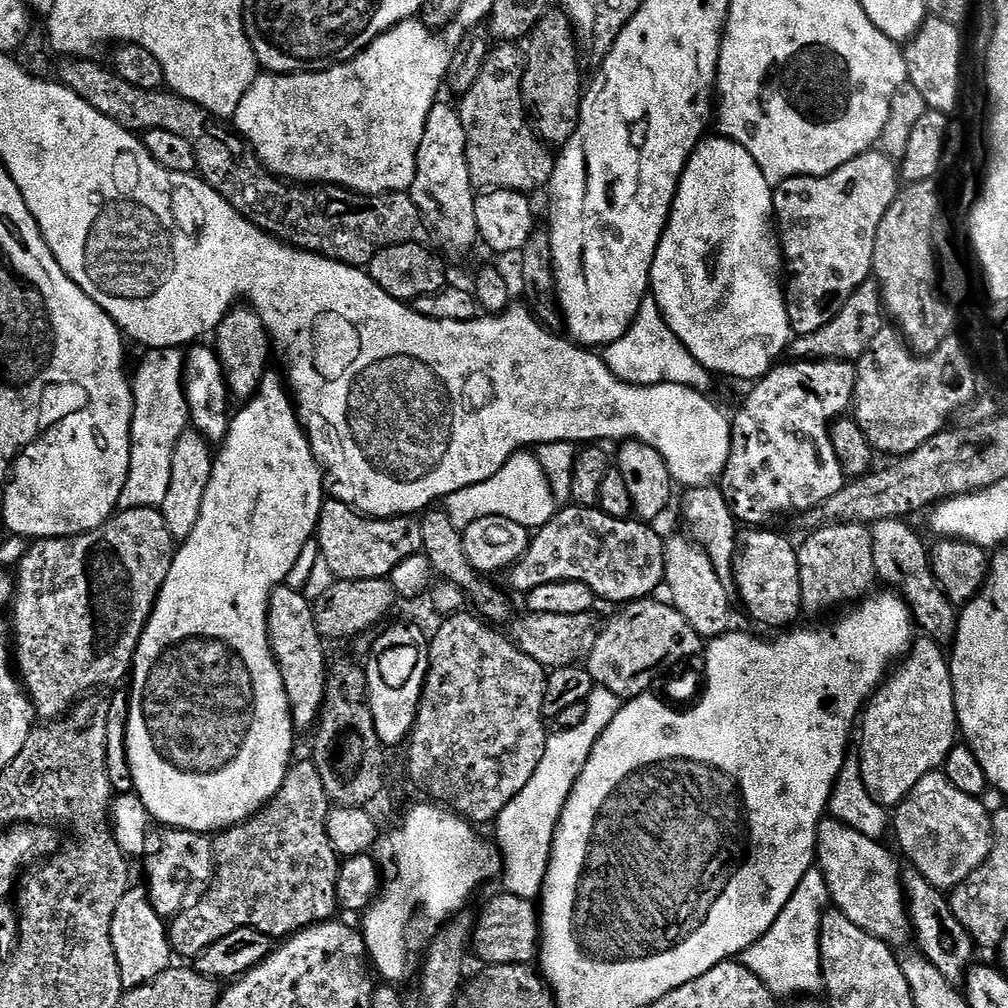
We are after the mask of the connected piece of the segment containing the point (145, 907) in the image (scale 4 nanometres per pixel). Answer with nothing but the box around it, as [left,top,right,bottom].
[112,887,174,989]

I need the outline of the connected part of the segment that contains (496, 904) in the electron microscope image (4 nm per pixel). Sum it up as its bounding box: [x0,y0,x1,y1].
[471,890,540,964]

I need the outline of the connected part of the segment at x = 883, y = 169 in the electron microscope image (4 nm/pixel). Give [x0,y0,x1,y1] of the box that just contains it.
[772,150,898,337]

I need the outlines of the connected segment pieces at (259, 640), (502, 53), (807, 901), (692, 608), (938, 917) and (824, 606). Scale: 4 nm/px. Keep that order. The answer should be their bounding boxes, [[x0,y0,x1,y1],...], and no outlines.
[[126,370,326,834],[458,42,554,194],[739,866,824,998],[664,535,732,638],[901,868,976,985],[796,522,878,613]]

